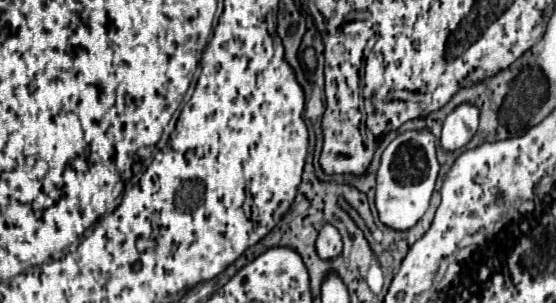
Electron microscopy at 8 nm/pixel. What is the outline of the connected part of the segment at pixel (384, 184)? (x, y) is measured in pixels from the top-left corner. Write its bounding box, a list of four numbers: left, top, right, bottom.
[376,128,440,230]

